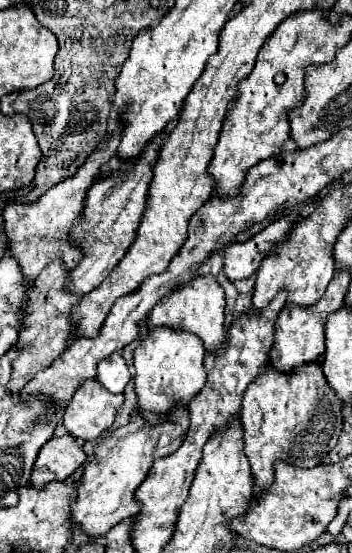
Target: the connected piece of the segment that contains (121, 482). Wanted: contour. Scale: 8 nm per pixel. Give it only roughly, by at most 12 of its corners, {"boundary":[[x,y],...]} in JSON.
{"boundary":[[177,408],[161,426],[135,410],[85,466],[71,522],[105,536],[135,516],[137,486],[189,428]]}

